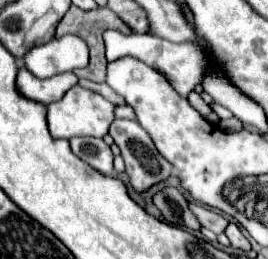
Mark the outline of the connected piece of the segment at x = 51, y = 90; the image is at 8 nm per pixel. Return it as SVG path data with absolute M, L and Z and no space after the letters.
M20 66L18 78L16 78L16 88L28 100L52 104L52 102L60 100L64 96L64 92L68 92L68 88L72 88L76 82L78 82L78 78L74 76L74 72L64 72L64 74L56 74L52 78L40 80L32 72L28 72L24 66Z

